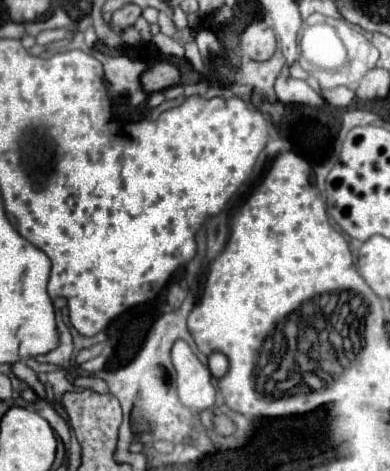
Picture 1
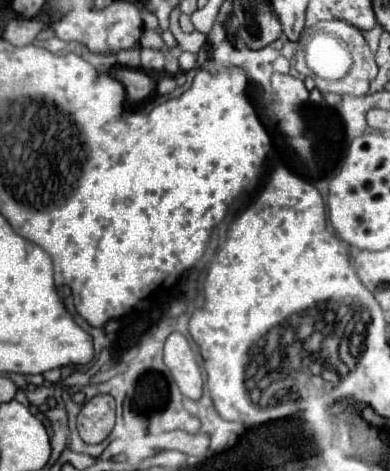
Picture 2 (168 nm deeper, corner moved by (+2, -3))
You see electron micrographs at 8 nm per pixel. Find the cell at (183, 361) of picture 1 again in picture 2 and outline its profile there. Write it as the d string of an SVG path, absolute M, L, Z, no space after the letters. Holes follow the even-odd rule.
M172 333L164 345L164 363L168 365L180 393L188 399L202 397L202 373L196 357L182 333Z

